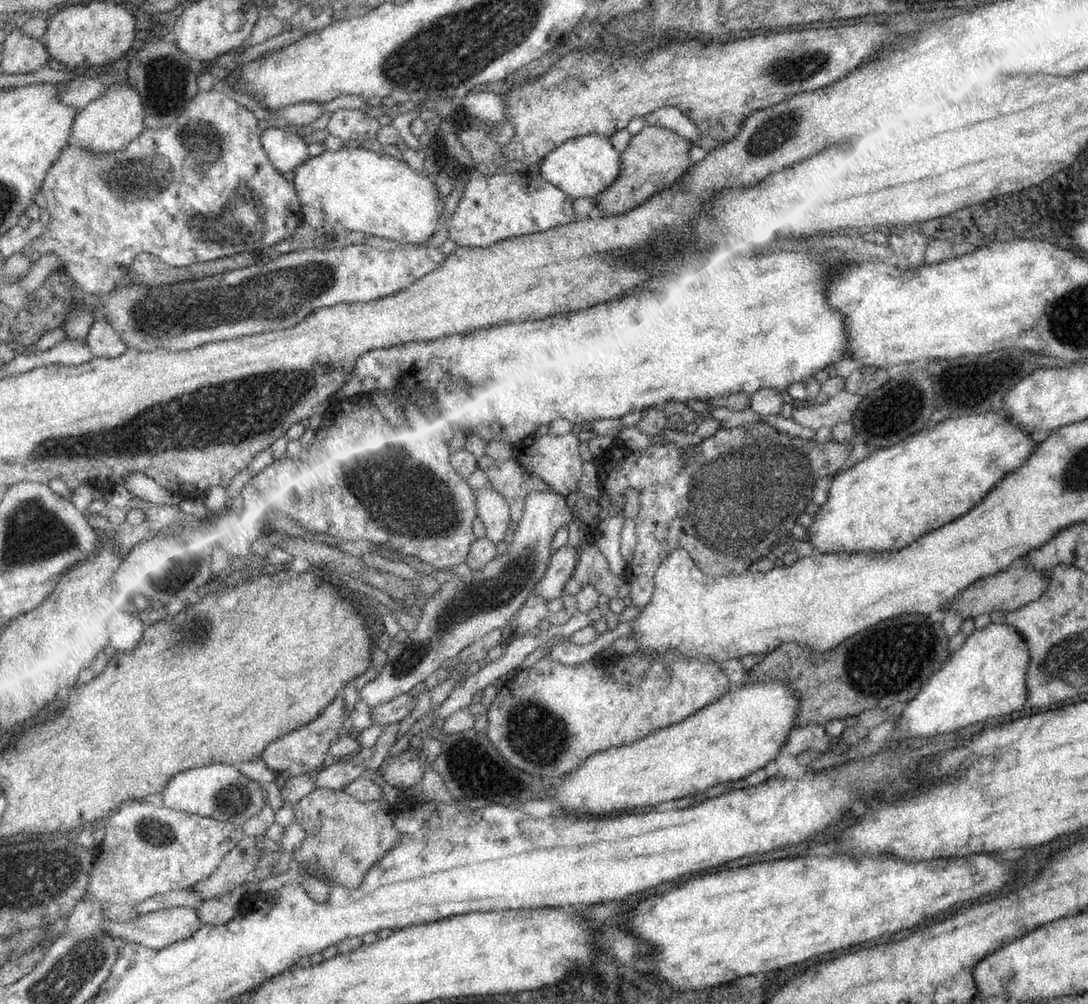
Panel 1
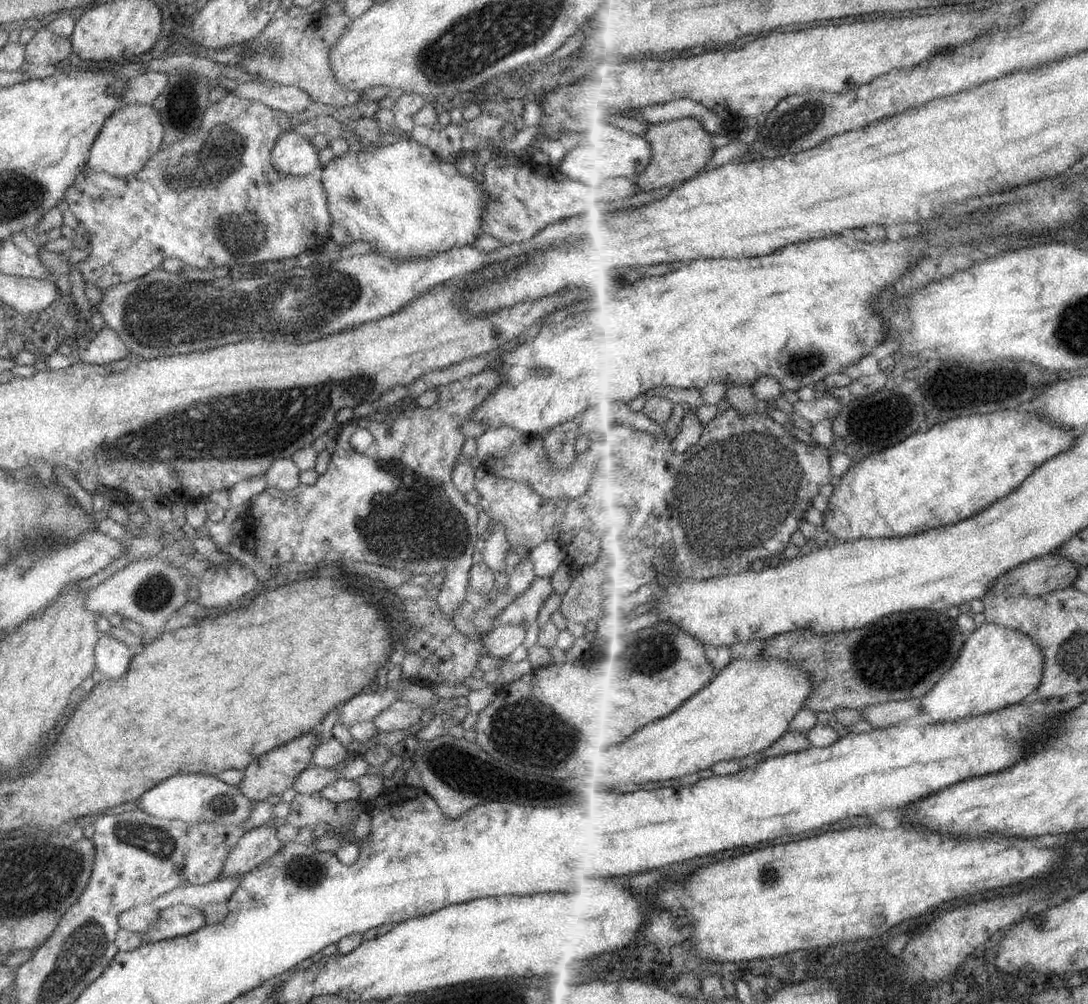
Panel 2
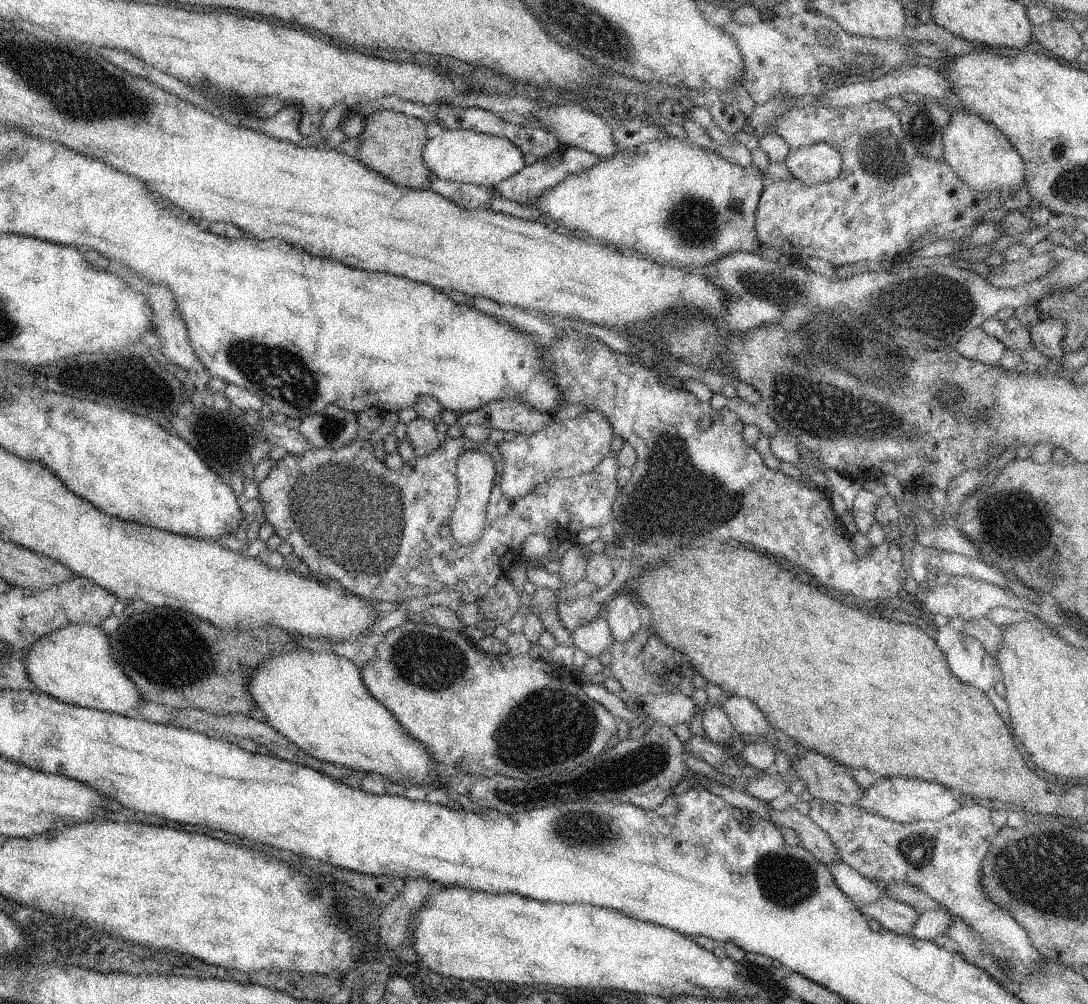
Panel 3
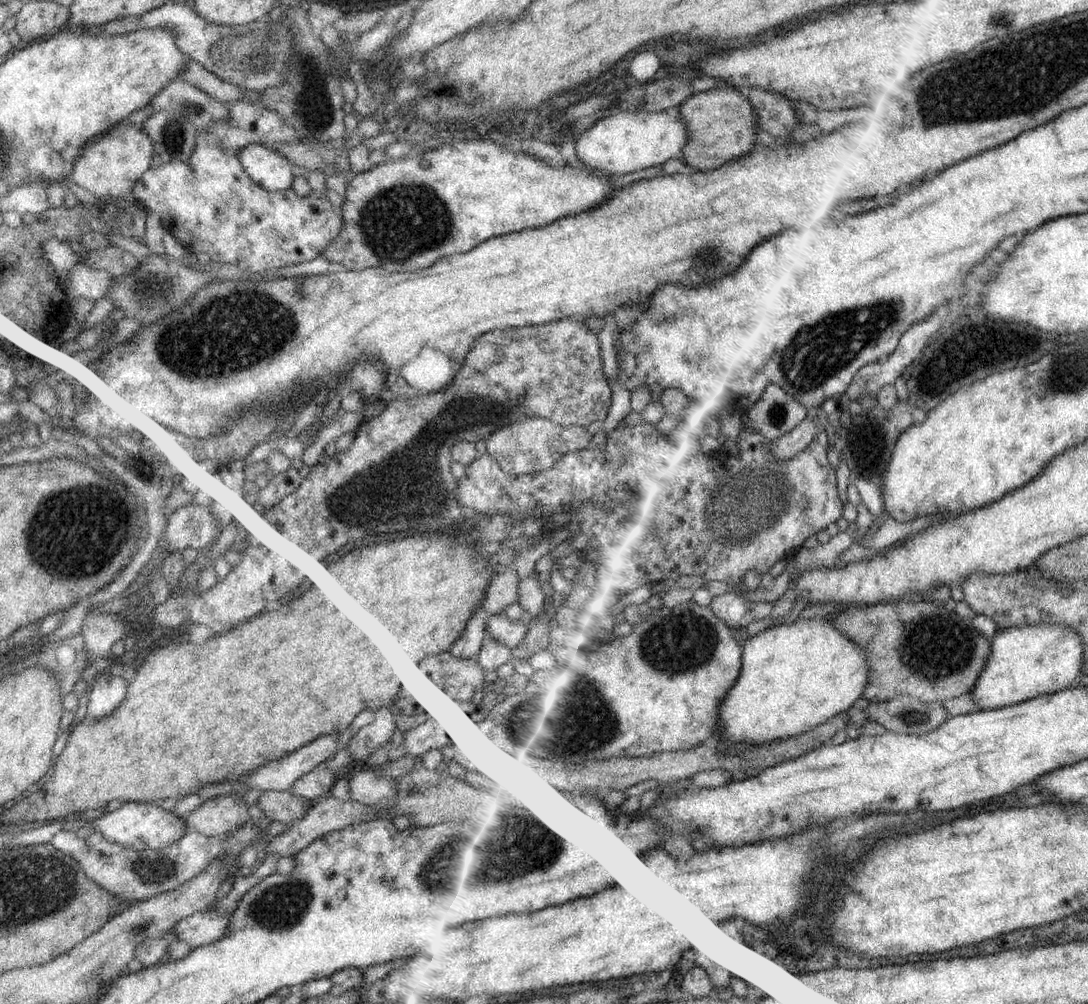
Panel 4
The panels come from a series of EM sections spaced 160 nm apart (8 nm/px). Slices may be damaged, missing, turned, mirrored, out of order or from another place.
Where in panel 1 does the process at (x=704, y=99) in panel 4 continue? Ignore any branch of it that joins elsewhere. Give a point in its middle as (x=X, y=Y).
(x=655, y=158)

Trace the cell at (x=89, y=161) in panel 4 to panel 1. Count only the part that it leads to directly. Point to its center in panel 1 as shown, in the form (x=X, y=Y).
(x=114, y=118)

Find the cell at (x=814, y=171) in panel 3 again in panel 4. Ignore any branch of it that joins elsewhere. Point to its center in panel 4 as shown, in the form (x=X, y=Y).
(x=269, y=168)

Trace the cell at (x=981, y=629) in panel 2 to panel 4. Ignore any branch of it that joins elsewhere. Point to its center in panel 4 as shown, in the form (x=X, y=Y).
(x=1025, y=663)

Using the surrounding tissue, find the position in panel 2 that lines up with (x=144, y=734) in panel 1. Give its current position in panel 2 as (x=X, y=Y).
(x=134, y=742)

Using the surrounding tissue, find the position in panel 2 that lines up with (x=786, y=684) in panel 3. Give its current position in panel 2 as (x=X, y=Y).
(x=299, y=693)

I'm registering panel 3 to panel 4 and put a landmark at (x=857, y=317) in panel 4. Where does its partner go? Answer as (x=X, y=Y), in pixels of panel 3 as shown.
(x=238, y=338)

